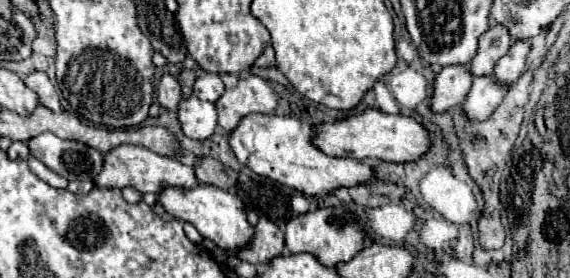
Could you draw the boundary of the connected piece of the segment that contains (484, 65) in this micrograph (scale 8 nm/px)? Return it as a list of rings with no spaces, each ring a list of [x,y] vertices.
[[[493,24],[481,38],[475,58],[469,64],[469,72],[473,76],[489,76],[493,74],[493,68],[501,56],[507,54],[511,46],[511,36],[505,26]]]

